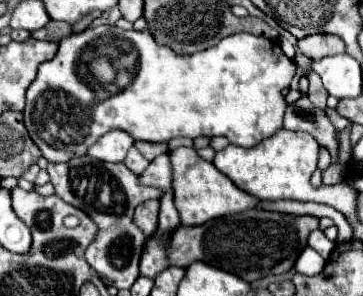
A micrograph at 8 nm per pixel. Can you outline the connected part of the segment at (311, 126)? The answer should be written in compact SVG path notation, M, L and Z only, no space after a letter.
M305 95L293 105L287 105L283 127L313 135L321 147L329 149L333 163L339 163L339 139L337 139L339 131L333 127L327 113L315 107Z

